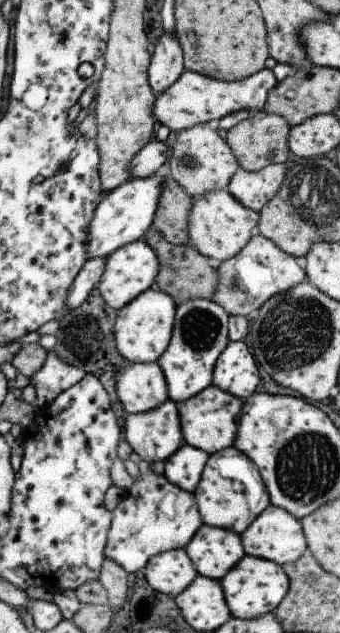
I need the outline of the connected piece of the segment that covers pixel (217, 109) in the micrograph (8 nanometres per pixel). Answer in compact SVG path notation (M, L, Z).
M267 68L233 82L215 80L190 70L182 70L170 87L155 96L151 112L155 121L160 125L166 125L169 131L182 131L202 122L213 124L221 117L239 112L241 109L248 113L261 110L268 90L277 82L272 70Z

